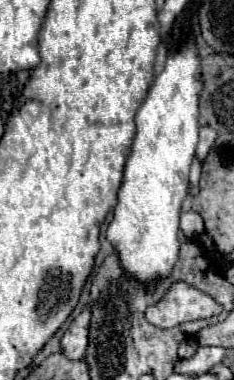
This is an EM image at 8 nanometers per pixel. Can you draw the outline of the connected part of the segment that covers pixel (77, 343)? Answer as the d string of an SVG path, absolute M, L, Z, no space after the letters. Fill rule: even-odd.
M83 310L69 326L69 330L63 334L61 338L61 348L63 354L69 360L81 360L85 356L85 348L87 348L87 334L89 334L89 318L91 312Z

